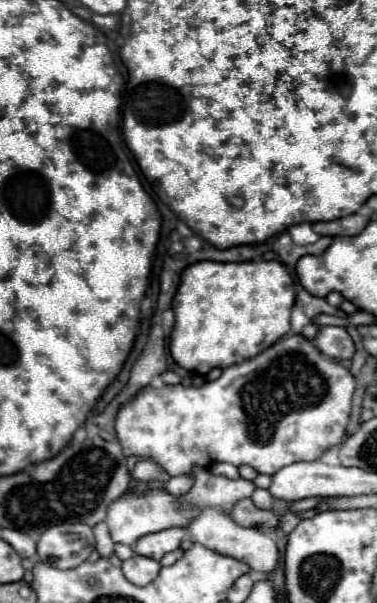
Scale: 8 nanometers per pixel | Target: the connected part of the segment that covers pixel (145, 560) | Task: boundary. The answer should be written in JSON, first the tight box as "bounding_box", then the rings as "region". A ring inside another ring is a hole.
{"bounding_box":[122,555,160,585],"region":[[[134,555],[126,561],[122,561],[122,571],[126,575],[128,581],[132,581],[134,585],[148,585],[156,579],[158,571],[160,571],[160,563],[150,559],[150,557],[142,557],[142,555]]]}

